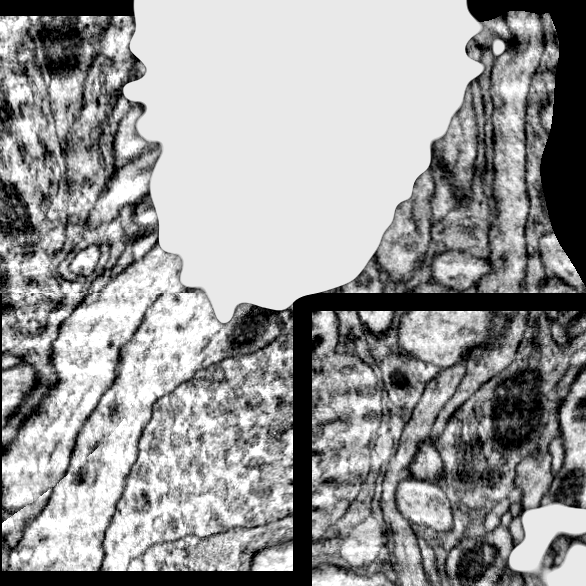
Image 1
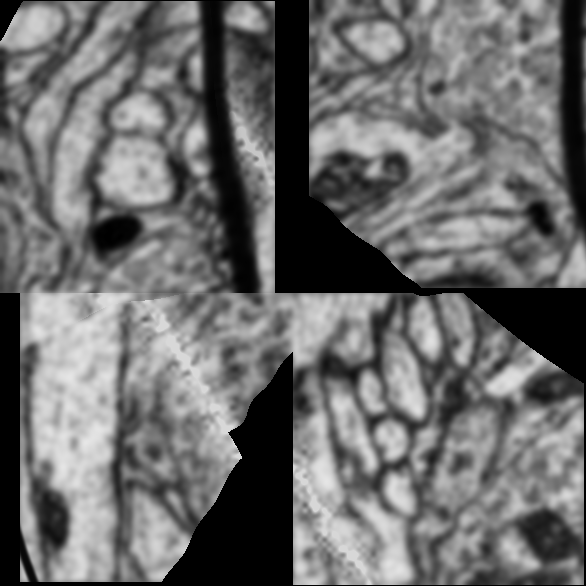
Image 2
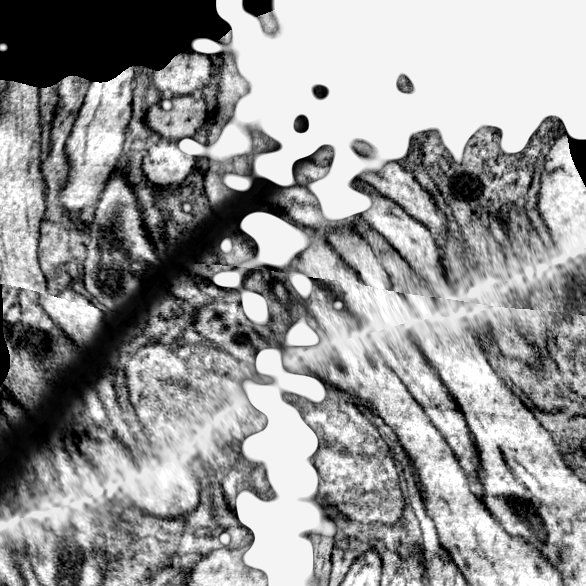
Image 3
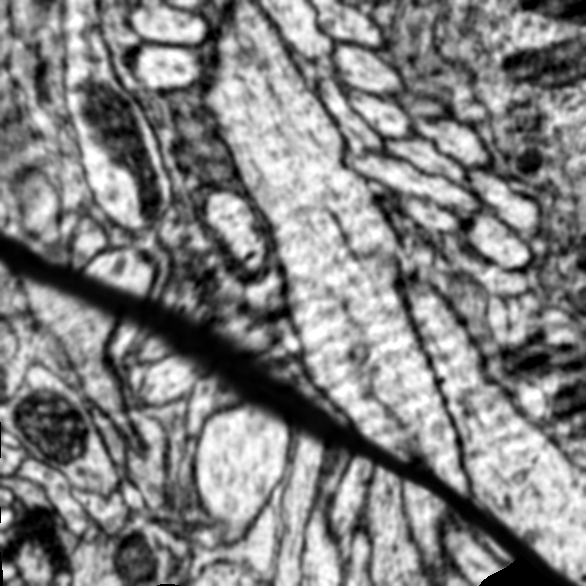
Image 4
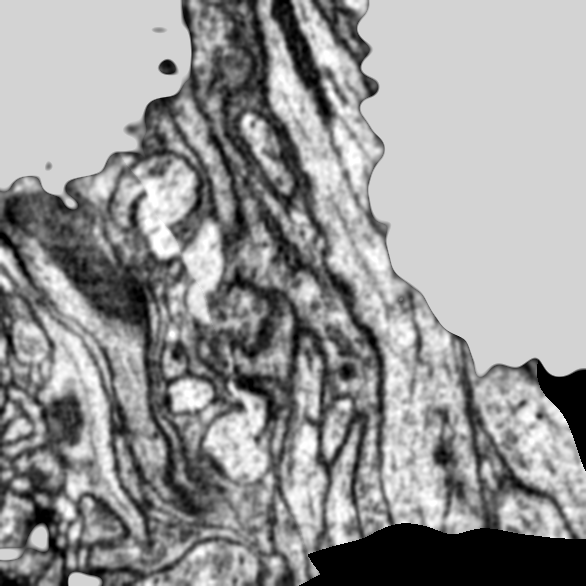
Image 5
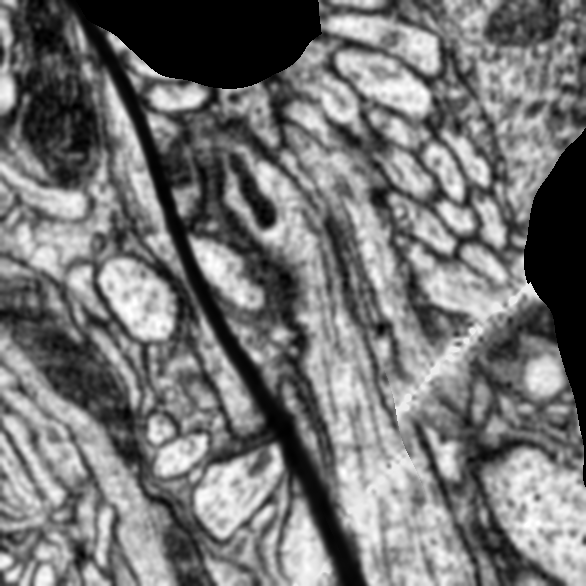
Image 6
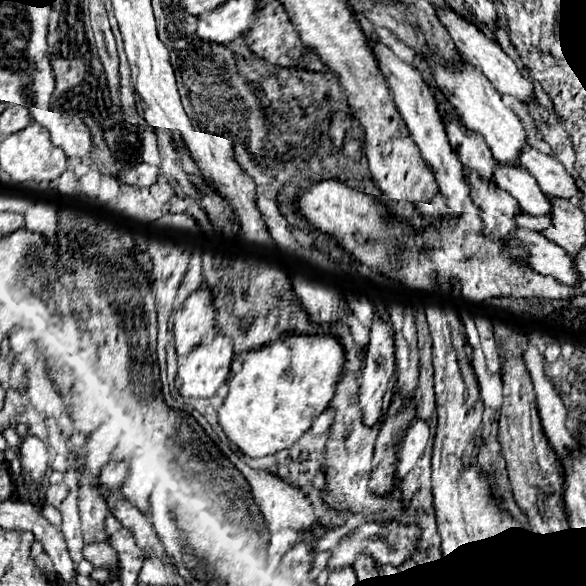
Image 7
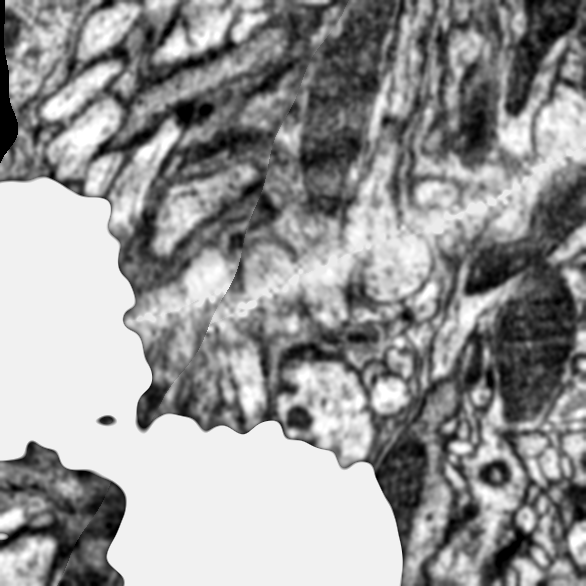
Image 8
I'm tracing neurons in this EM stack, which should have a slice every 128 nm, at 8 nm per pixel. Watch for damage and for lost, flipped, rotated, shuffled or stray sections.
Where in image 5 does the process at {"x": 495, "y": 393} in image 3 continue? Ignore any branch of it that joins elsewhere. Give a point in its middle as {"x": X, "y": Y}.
{"x": 554, "y": 452}

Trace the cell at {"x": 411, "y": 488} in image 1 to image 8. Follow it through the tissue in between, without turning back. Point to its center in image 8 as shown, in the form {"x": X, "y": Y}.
{"x": 389, "y": 395}

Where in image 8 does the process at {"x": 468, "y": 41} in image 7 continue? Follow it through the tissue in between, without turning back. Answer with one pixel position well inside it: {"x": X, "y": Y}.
{"x": 69, "y": 100}

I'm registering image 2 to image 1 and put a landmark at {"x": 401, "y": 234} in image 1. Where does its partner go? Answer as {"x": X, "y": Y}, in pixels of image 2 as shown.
{"x": 194, "y": 94}

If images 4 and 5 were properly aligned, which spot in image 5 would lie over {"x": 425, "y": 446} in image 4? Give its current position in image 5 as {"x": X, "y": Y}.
{"x": 425, "y": 376}

